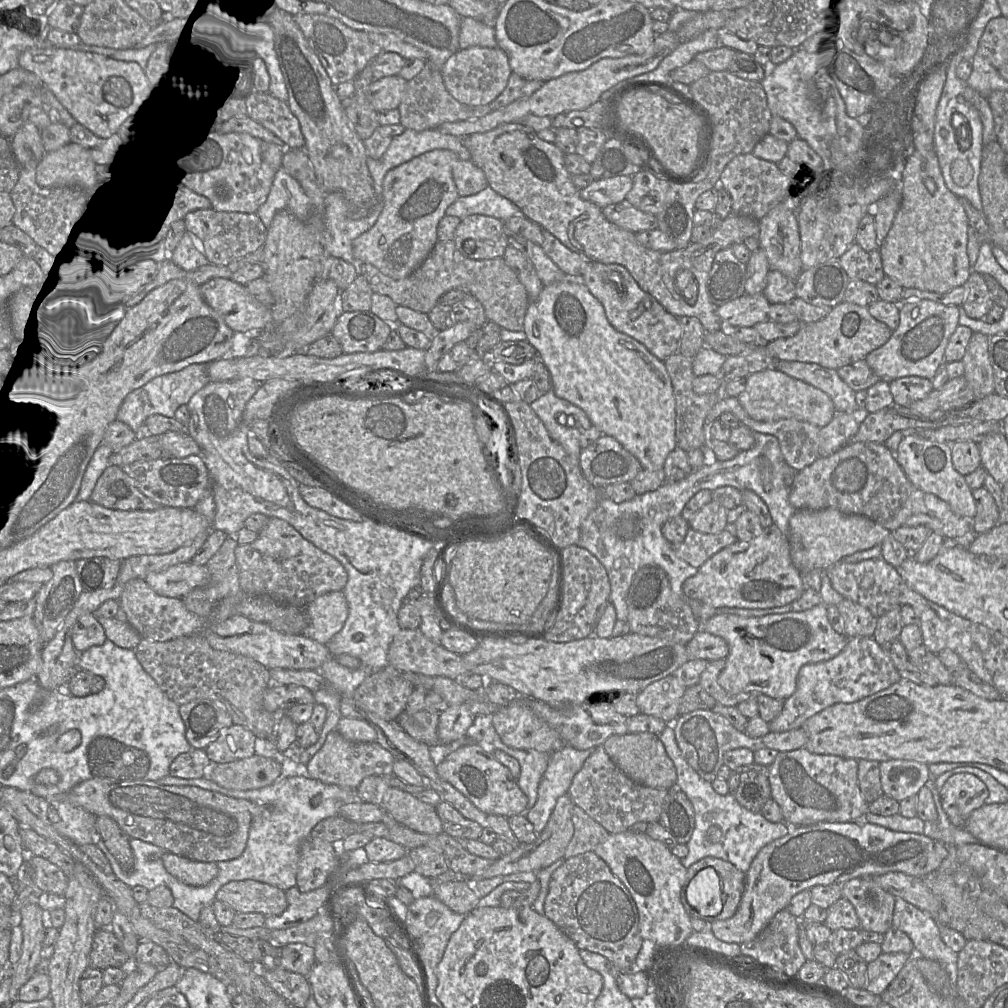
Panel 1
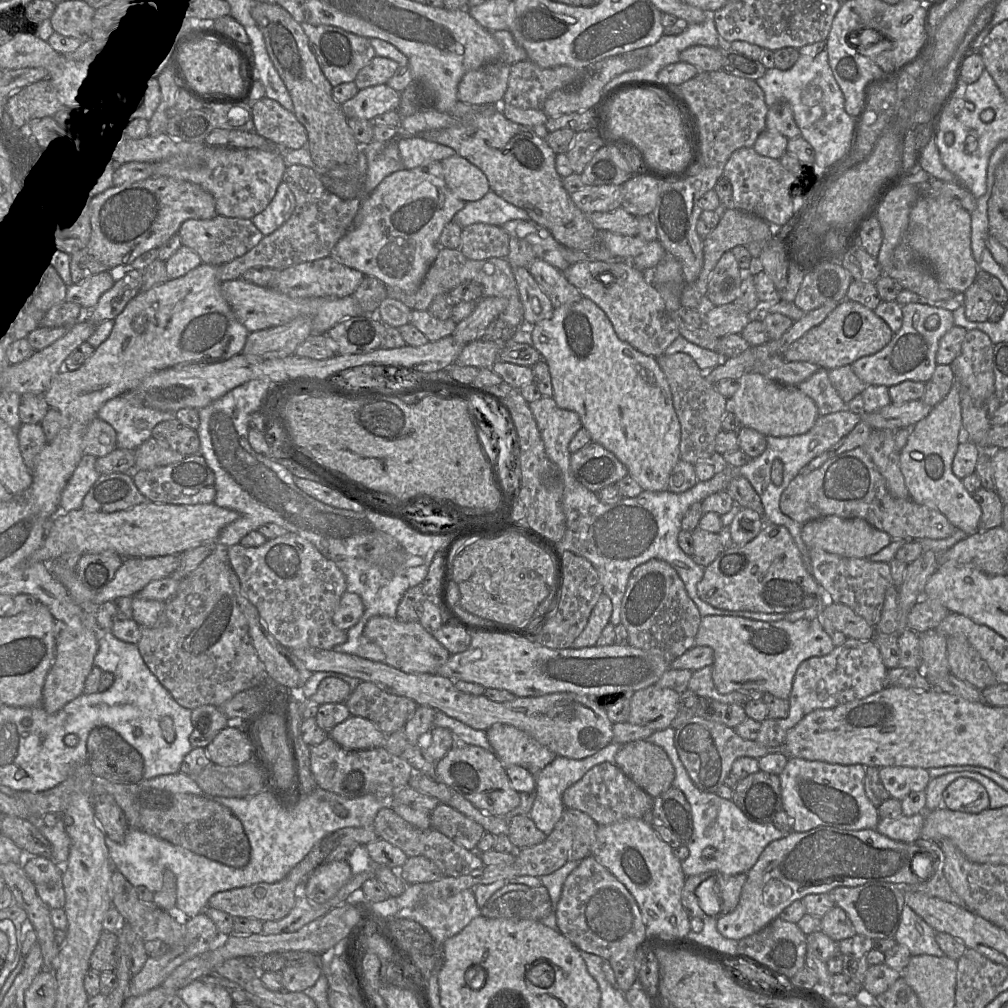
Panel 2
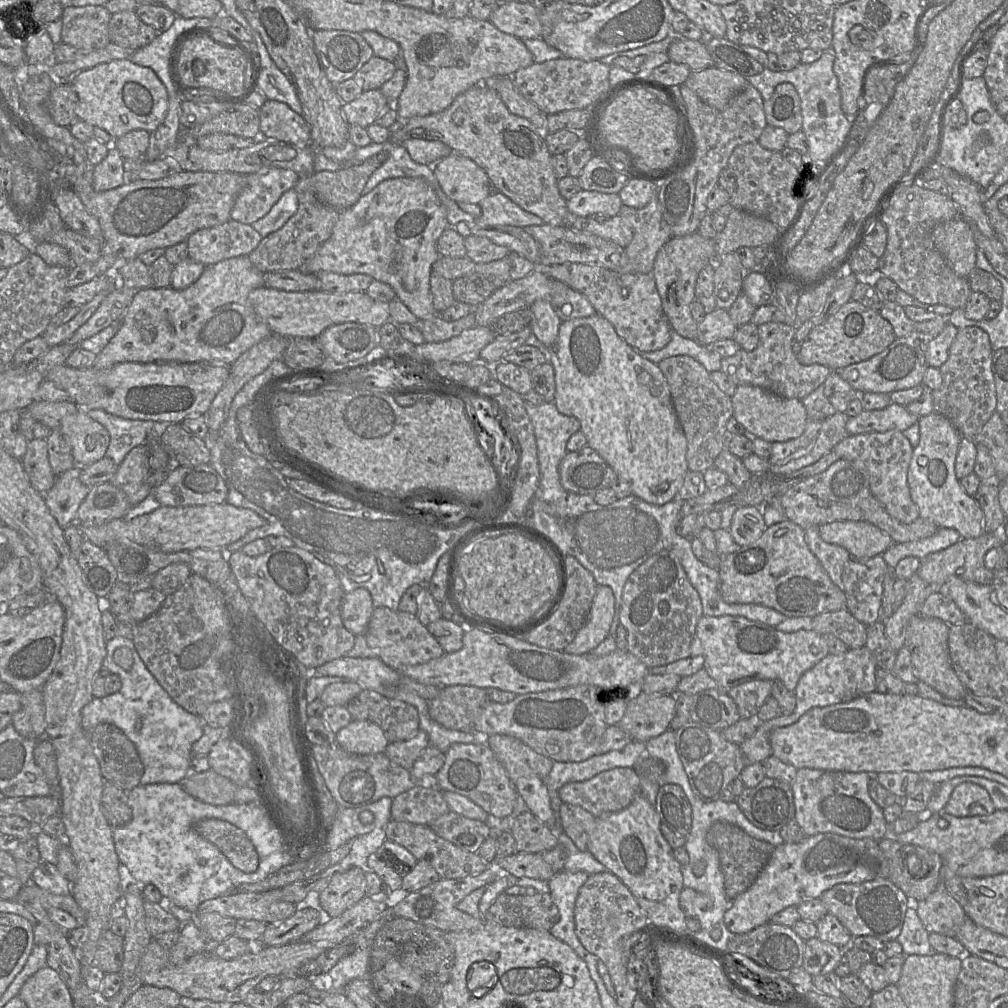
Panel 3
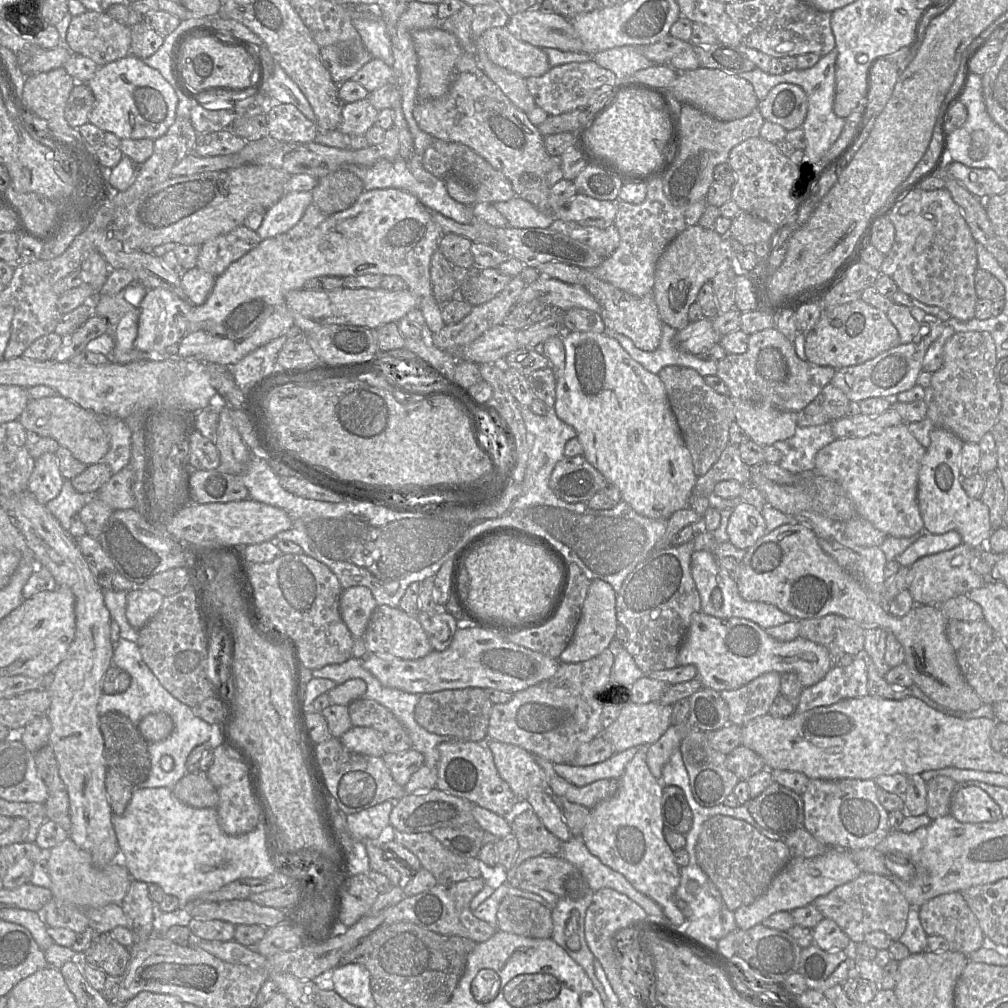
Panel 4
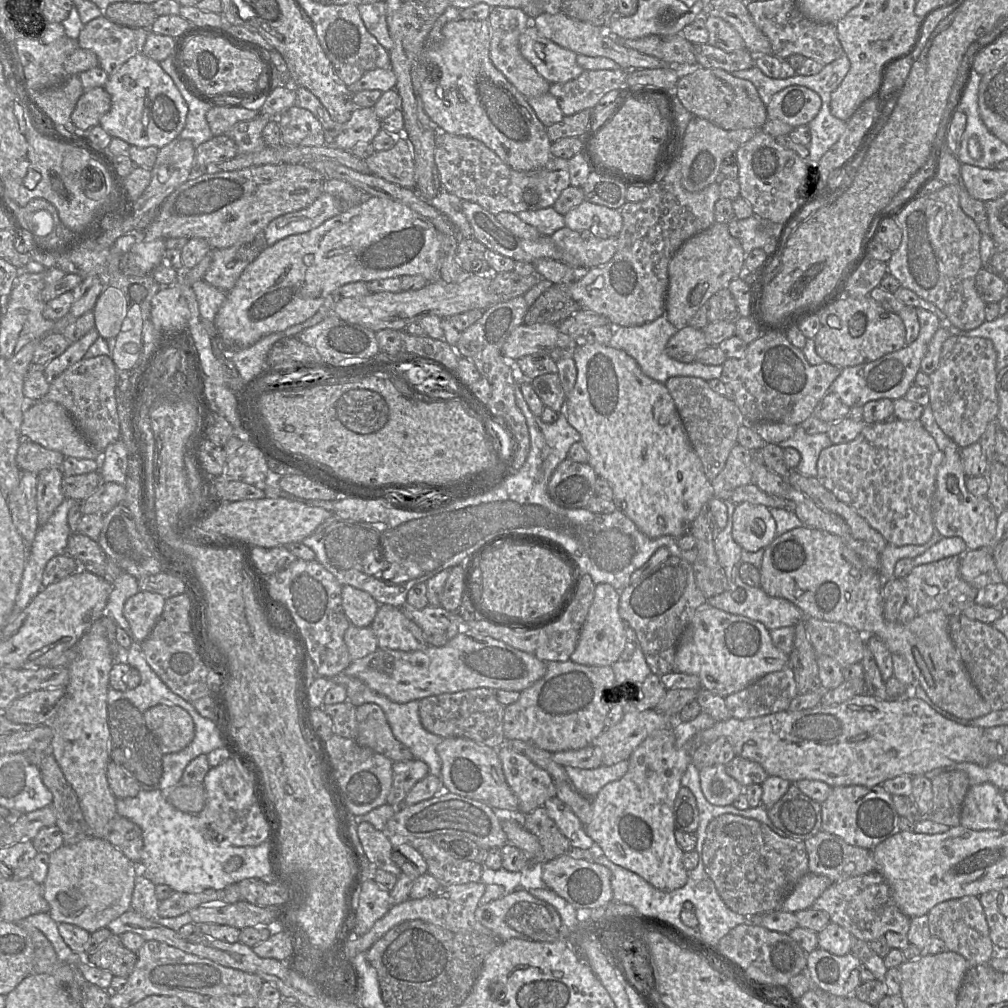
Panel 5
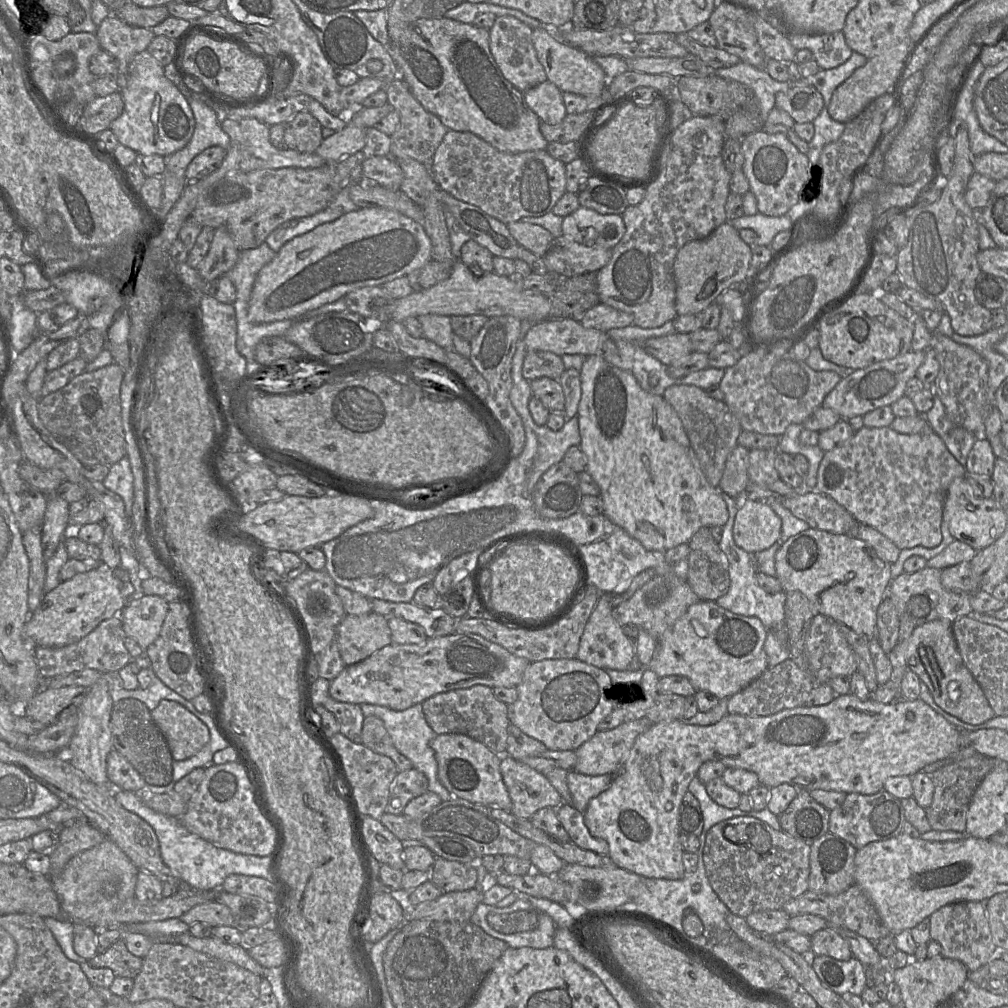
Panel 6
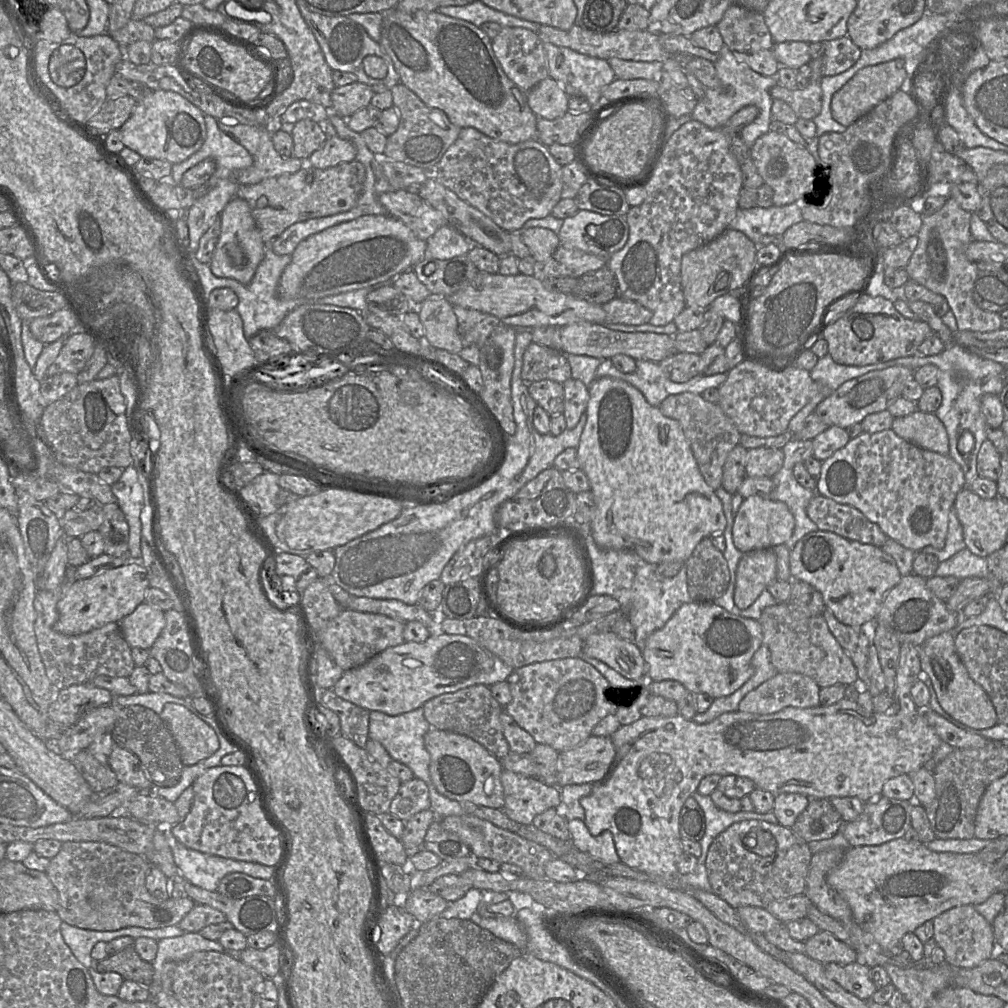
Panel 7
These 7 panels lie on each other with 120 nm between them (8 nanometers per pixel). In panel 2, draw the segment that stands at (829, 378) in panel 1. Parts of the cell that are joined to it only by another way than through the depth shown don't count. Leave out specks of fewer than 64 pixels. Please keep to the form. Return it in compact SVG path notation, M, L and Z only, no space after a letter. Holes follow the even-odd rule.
M820 368L798 388L815 402L819 416L836 413L848 408L829 380L829 370Z

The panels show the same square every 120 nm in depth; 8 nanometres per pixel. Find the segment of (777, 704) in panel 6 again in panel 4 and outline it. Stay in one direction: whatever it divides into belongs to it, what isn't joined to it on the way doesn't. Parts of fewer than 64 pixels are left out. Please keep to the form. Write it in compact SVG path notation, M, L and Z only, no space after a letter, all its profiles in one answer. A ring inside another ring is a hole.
M768 672L740 688L721 691L729 707L729 723L742 726L768 714L770 706L780 694L780 680L780 673Z

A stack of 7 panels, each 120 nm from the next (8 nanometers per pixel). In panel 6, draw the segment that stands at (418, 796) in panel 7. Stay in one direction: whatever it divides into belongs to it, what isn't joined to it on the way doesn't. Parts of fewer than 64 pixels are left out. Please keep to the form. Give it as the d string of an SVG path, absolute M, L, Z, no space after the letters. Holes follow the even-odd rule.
M412 768L398 772L391 784L385 813L401 815L409 801L427 791L428 780L420 771Z

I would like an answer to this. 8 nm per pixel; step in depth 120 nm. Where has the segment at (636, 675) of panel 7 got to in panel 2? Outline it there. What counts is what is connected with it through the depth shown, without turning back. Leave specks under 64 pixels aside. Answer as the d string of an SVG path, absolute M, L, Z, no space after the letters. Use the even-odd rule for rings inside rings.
M602 593L590 614L584 630L572 643L572 648L580 649L596 646L603 629L610 621L611 614L611 599L608 595Z

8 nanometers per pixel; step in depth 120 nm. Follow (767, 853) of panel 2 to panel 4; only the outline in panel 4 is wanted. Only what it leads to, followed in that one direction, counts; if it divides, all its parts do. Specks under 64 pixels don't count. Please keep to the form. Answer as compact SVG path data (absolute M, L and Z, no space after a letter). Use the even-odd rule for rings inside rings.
M830 847L824 854L814 858L792 857L789 863L773 878L767 891L753 903L734 911L737 927L747 930L762 923L779 911L792 911L811 904L816 898L826 895L838 886L850 882L862 871L851 858L848 850Z

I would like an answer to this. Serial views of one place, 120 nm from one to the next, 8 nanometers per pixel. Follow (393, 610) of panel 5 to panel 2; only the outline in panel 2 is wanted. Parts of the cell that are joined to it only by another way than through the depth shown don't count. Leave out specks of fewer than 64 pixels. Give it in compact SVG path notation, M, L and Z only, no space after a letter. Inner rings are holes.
M373 616L364 628L364 635L381 647L386 656L386 664L406 673L436 674L451 656L449 651L419 621L402 622L396 617Z

